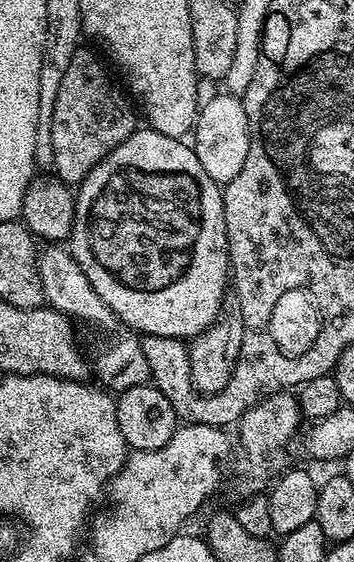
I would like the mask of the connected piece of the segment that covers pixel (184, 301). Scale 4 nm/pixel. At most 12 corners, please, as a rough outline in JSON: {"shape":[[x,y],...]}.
{"shape":[[134,131],[76,188],[67,250],[141,337],[231,283],[222,188]]}

